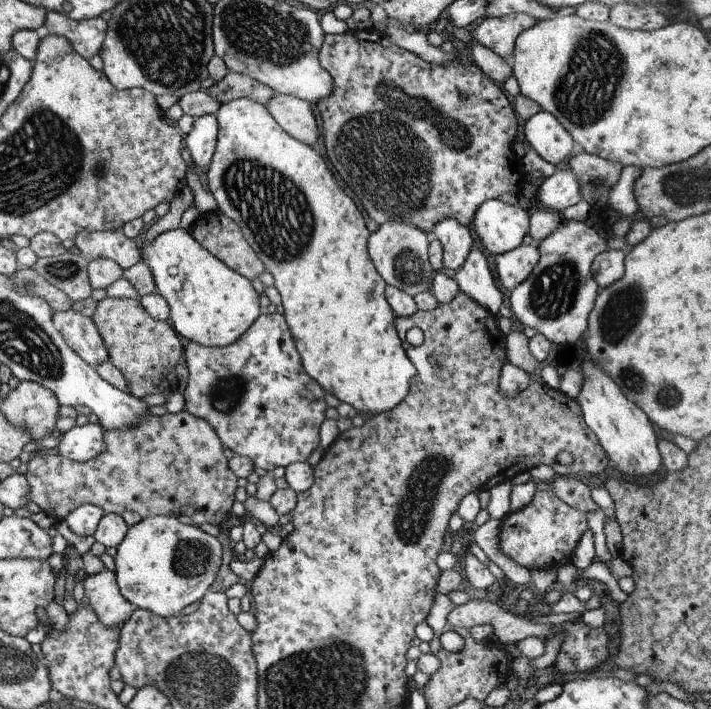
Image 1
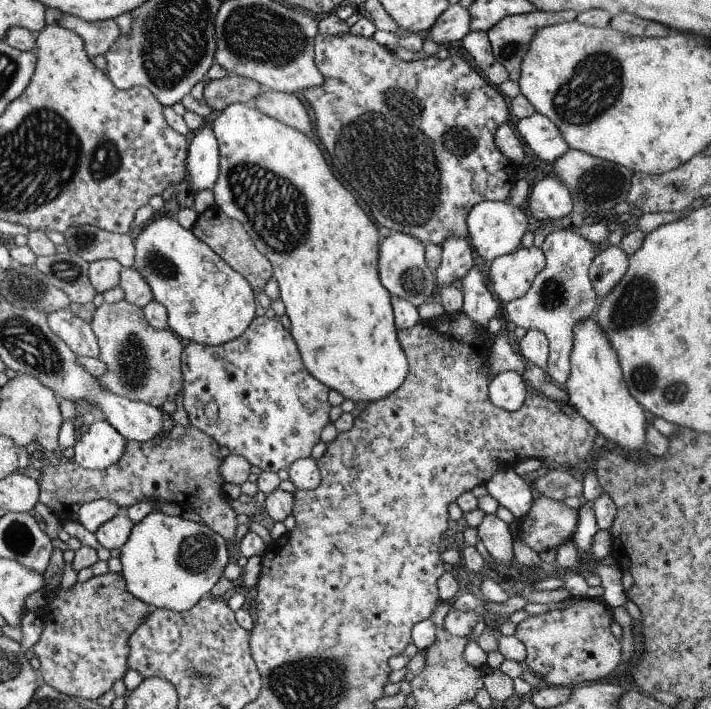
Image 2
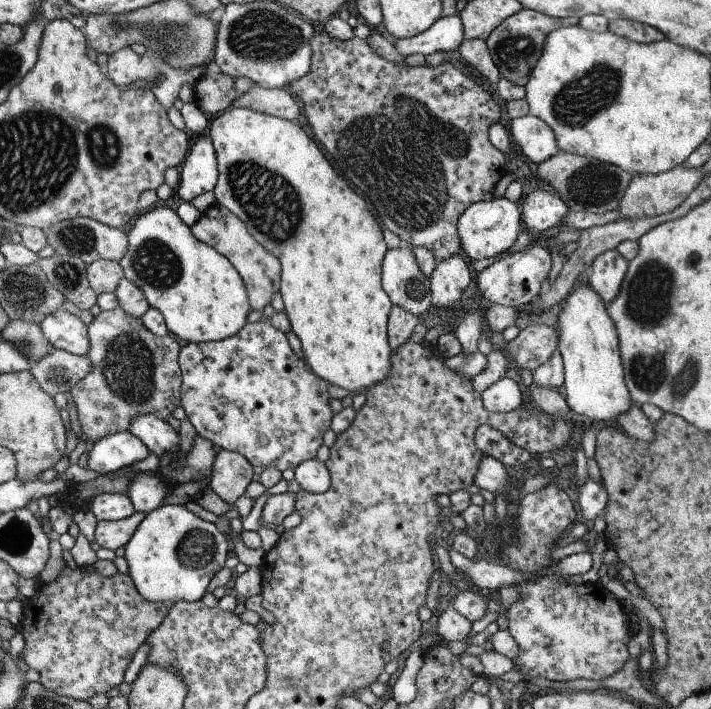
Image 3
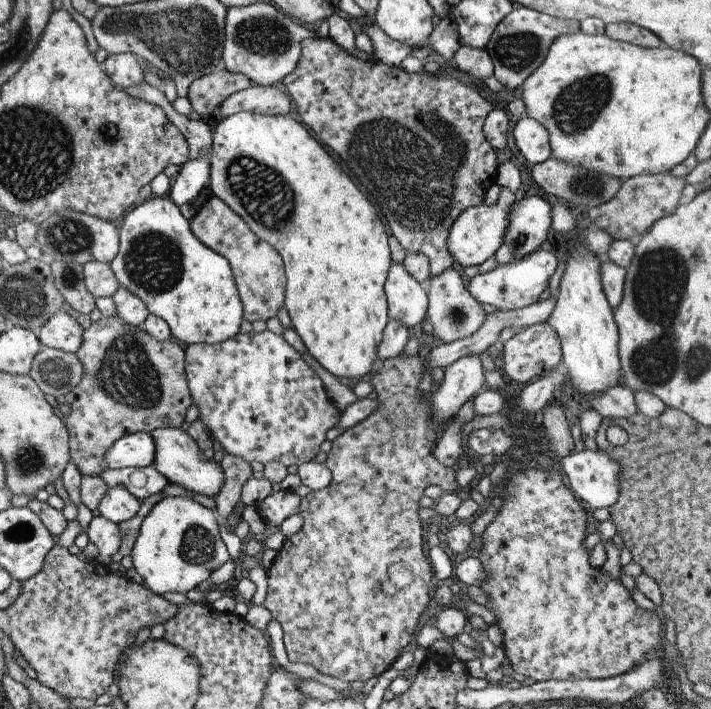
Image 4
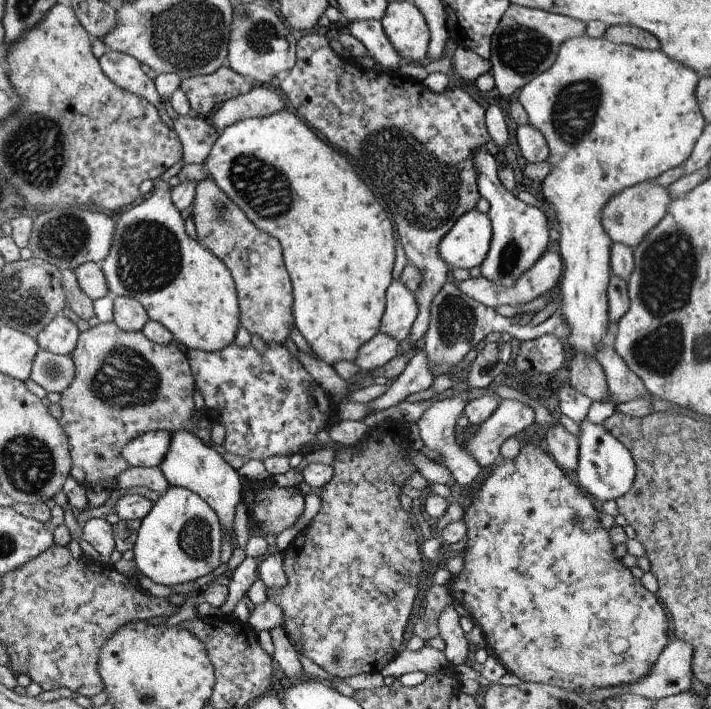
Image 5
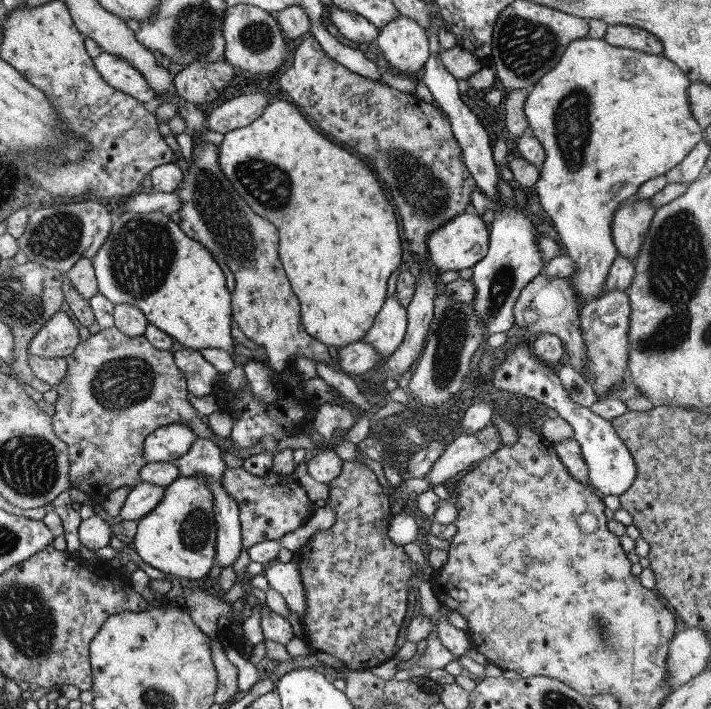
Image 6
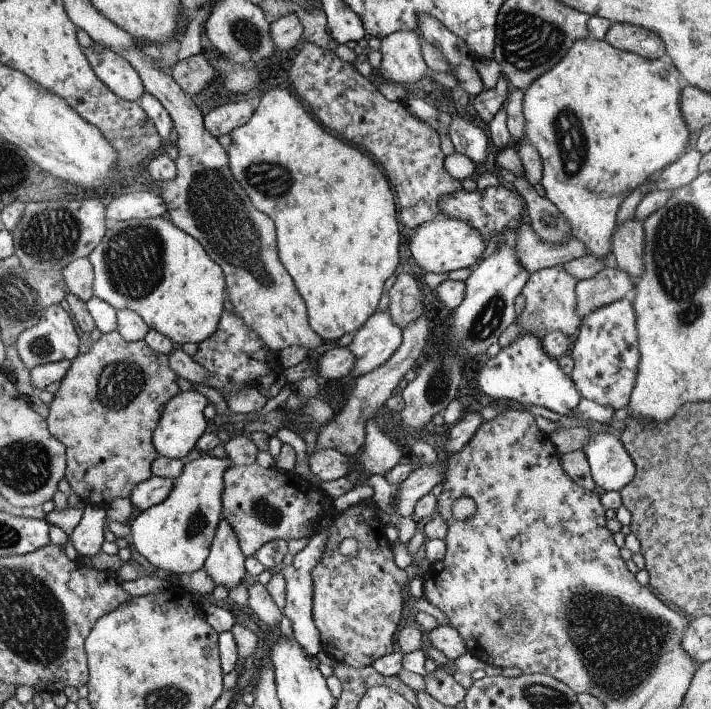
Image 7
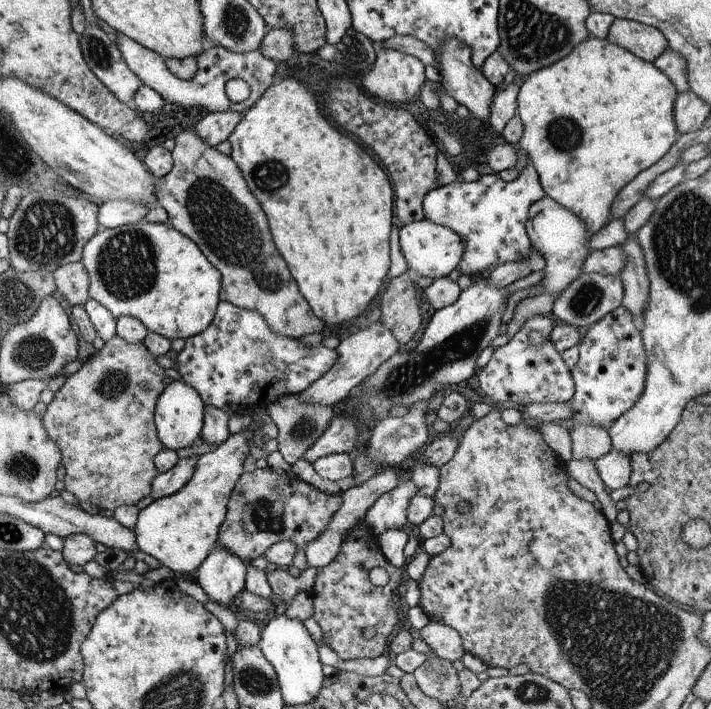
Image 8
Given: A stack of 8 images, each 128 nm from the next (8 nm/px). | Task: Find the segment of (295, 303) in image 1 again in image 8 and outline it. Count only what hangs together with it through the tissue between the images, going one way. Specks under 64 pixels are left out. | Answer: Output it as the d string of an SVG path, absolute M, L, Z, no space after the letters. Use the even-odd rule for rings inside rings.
M293 77L269 85L259 100L241 114L227 142L231 160L240 170L247 188L259 200L269 222L273 244L287 262L312 313L324 322L326 332L335 324L352 323L379 292L389 268L393 194L383 170L361 146L327 122L321 102Z

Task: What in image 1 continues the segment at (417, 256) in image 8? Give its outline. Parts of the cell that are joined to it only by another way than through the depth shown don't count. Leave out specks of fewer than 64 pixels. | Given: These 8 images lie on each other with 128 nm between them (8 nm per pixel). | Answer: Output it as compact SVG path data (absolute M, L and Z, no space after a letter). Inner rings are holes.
M489 199L483 202L473 214L473 232L479 238L483 248L489 254L498 257L521 245L522 238L528 234L528 216L529 214L522 207Z

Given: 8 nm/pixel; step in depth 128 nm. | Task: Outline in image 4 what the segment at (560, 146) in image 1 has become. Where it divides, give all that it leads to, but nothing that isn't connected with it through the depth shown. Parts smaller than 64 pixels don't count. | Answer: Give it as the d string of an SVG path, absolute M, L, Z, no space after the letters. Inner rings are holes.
M525 115L513 126L513 140L529 164L539 164L550 157L548 132L539 122Z

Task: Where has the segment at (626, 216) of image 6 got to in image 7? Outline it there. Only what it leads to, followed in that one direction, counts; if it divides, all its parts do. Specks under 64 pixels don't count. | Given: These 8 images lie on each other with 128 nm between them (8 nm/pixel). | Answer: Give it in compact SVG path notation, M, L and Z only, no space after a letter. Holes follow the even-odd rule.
M635 218L622 222L610 238L610 252L617 266L632 280L637 280L644 271L644 234L642 221Z

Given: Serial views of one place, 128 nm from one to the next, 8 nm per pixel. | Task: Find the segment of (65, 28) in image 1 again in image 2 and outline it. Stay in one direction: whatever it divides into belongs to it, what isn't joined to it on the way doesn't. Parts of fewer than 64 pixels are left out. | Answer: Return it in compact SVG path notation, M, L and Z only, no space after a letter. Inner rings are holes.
M63 15L55 22L67 30L75 31L84 44L84 51L91 59L97 54L104 55L120 35L113 19L84 21L73 15Z

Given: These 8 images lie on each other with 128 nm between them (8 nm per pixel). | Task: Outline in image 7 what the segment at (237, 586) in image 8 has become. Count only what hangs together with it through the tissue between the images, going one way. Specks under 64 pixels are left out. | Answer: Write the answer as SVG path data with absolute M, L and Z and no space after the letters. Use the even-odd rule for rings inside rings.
M221 516L211 541L208 557L201 569L211 578L215 587L222 587L228 592L246 578L244 559L232 528Z

